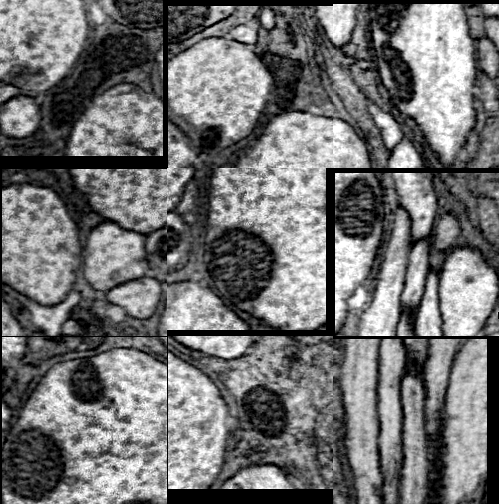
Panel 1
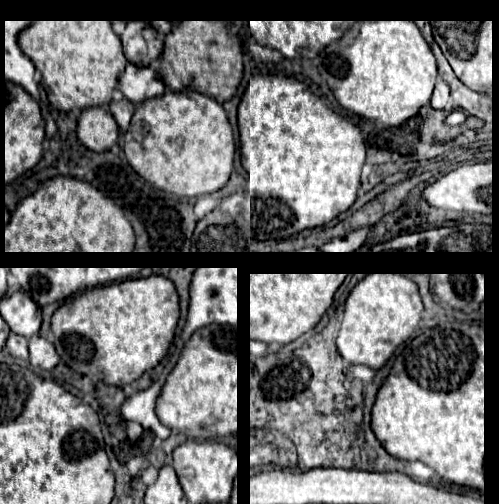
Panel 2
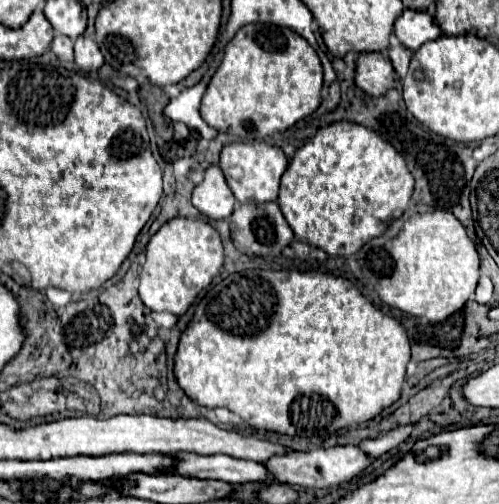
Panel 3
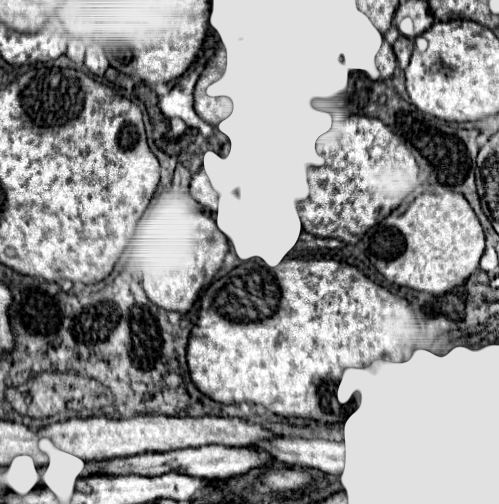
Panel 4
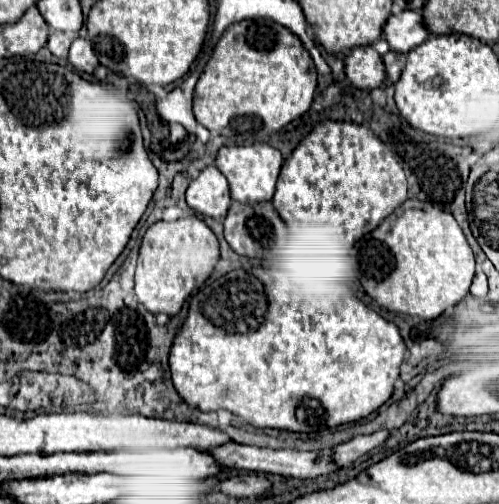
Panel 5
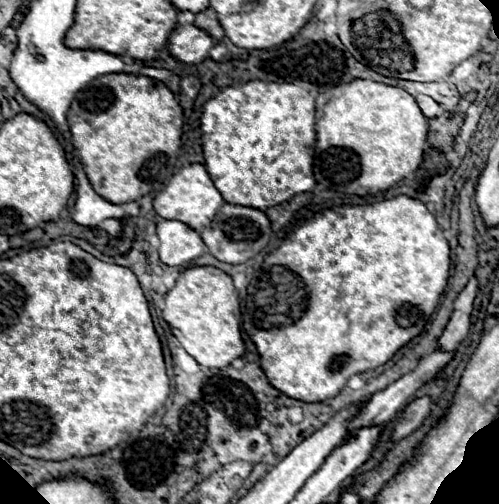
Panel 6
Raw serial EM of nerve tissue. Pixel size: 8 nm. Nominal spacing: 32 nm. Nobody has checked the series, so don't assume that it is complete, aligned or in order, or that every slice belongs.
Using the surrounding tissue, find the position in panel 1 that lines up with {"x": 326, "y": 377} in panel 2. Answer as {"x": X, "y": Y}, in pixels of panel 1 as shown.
{"x": 262, "y": 371}

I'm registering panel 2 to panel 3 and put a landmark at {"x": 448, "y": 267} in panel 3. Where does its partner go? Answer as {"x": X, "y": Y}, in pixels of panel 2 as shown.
{"x": 404, "y": 71}

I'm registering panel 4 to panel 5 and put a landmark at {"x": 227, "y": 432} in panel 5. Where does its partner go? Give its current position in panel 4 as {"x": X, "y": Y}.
{"x": 254, "y": 424}

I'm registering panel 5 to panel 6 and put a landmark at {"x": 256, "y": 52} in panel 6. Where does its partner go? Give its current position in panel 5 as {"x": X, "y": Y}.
{"x": 401, "y": 121}

